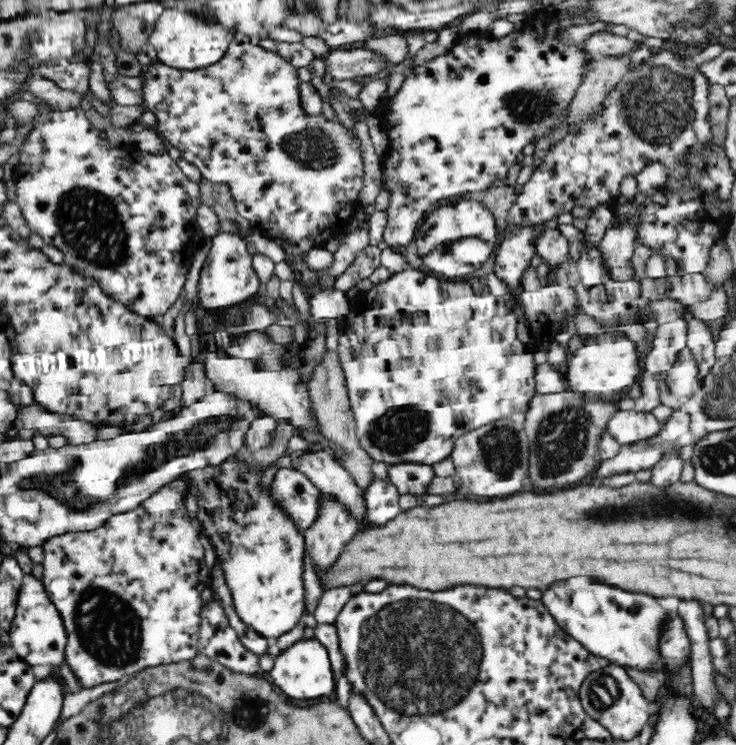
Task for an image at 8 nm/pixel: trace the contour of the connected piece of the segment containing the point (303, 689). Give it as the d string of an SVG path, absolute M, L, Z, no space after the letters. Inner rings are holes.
M303 638L274 657L274 666L268 674L270 674L274 688L295 703L299 700L320 700L335 691L335 678L330 666L328 651L316 639Z

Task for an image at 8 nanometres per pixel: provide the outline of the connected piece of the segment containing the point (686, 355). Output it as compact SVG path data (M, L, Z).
M684 346L676 355L673 367L668 371L667 381L671 390L688 398L699 384L700 367L692 349Z

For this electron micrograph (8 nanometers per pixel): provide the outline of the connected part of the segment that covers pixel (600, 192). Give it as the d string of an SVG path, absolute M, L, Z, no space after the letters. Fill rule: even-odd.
M673 49L654 55L638 69L631 68L604 101L602 114L586 126L582 134L568 134L547 152L543 163L535 168L532 178L517 196L516 204L507 216L508 224L549 221L563 212L571 212L572 206L592 209L605 203L613 207L612 202L620 195L618 189L623 177L637 175L650 160L663 160L669 176L672 176L678 170L674 158L680 156L692 142L708 141L712 136L707 123L709 86L704 77L693 68L688 68L688 64L690 61Z

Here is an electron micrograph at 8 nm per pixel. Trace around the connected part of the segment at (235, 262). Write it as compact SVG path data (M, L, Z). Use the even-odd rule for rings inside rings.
M221 232L212 239L210 252L200 270L200 280L197 285L198 300L195 307L210 316L215 316L216 322L224 324L224 316L230 312L228 308L244 306L263 290L263 282L253 267L253 255L246 249L247 240L238 234Z

